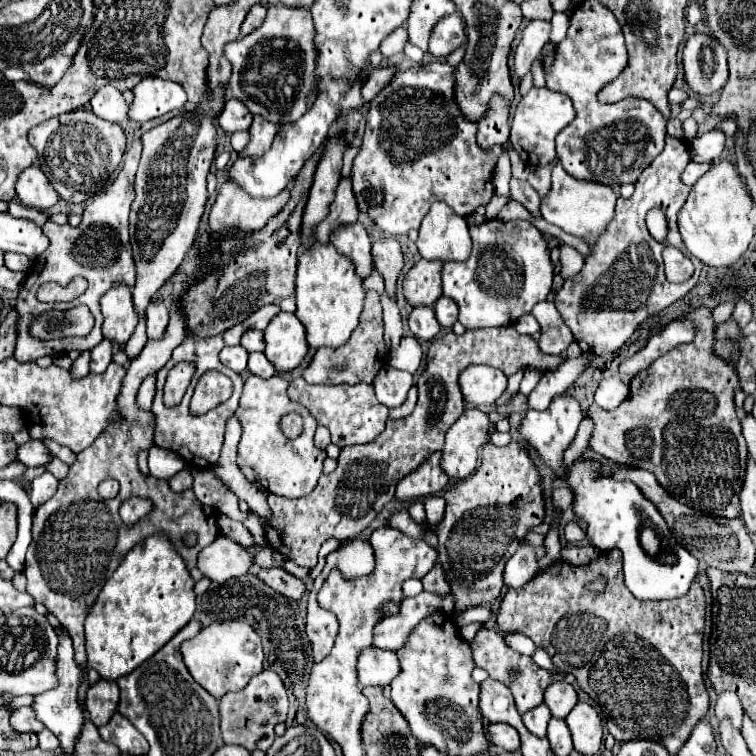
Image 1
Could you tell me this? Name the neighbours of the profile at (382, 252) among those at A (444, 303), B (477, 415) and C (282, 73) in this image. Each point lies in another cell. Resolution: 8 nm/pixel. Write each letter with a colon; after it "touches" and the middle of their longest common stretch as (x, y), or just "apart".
A: apart
B: apart
C: apart

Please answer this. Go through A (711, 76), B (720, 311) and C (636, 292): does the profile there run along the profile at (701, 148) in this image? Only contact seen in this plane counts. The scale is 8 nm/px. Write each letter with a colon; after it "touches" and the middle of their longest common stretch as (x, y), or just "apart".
A: apart
B: apart
C: touches (689, 151)

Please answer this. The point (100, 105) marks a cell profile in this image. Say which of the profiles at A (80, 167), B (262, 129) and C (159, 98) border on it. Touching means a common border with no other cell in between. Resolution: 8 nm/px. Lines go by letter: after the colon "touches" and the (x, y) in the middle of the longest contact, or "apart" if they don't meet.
A: touches (102, 117)
B: apart
C: touches (128, 111)

